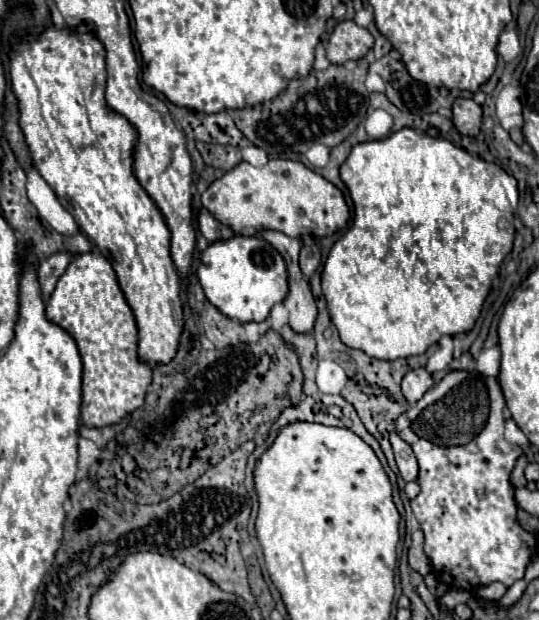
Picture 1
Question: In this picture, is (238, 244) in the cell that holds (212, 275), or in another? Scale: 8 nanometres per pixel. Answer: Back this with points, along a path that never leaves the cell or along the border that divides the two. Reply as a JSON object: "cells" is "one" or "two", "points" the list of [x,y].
{"cells":"one","points":[[222,257]]}

